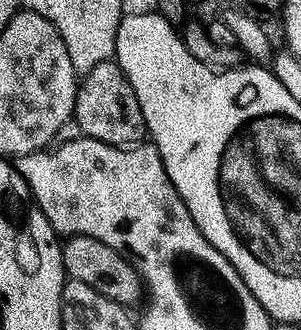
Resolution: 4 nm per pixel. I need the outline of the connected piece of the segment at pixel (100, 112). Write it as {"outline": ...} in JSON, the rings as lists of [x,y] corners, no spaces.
{"outline":[[[115,60],[94,64],[94,68],[87,70],[79,79],[74,122],[80,125],[79,133],[83,137],[102,140],[111,146],[127,147],[145,137],[144,117],[142,108],[138,108],[138,96],[134,96],[134,88],[130,88],[122,68]]]}

